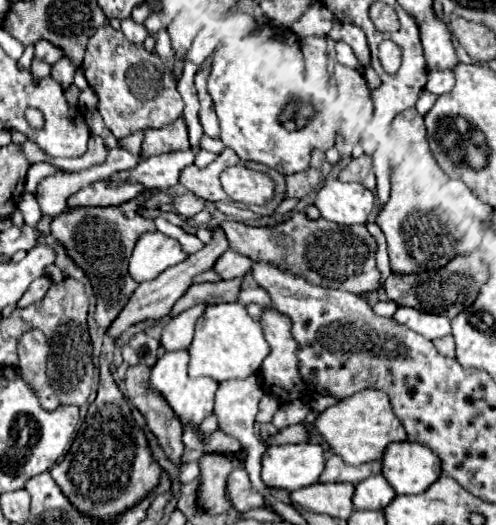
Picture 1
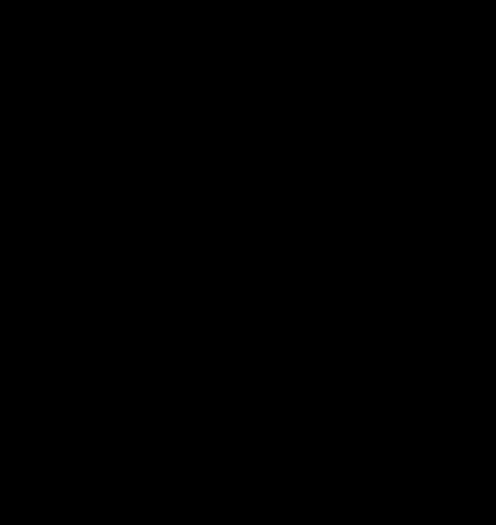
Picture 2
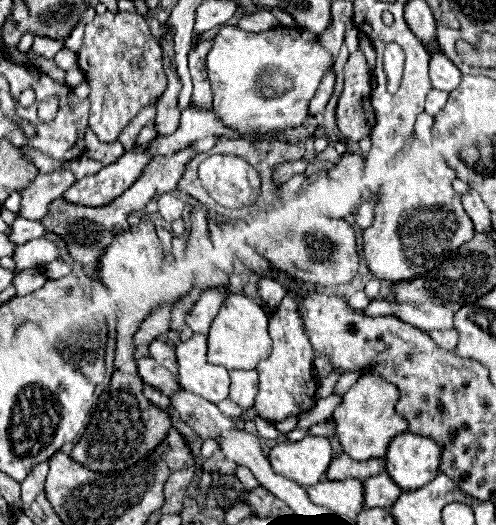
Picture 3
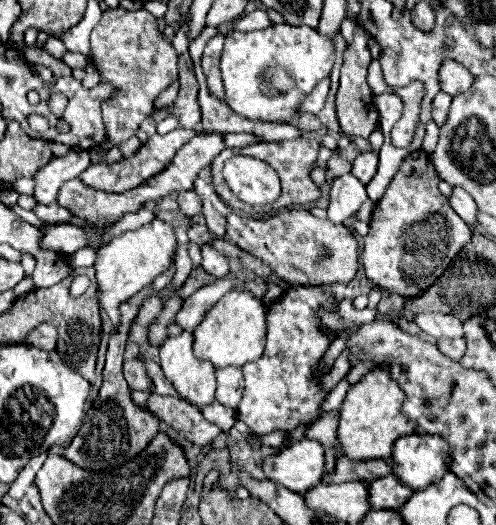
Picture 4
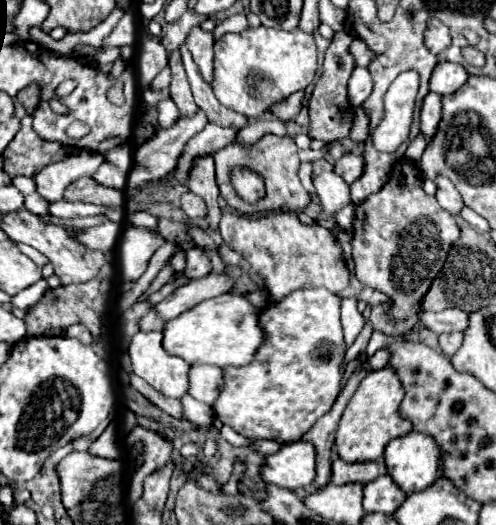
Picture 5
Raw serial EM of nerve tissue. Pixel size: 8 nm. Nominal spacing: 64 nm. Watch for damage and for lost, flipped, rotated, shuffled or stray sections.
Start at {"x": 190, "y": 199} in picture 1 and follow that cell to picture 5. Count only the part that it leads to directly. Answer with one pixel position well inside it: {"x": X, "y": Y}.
{"x": 194, "y": 206}

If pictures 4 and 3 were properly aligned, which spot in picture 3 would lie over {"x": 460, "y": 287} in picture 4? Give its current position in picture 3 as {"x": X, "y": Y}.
{"x": 461, "y": 279}

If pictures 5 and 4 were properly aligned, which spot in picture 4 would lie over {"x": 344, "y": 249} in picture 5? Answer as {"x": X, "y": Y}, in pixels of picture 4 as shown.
{"x": 355, "y": 247}

